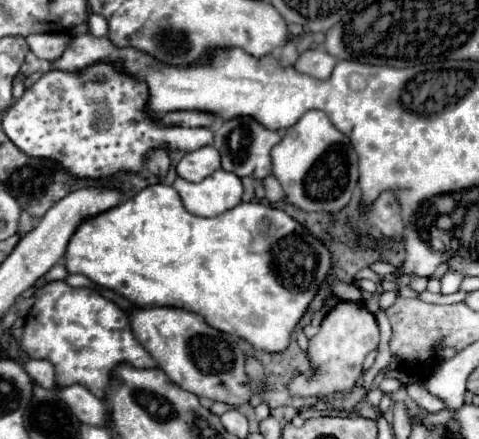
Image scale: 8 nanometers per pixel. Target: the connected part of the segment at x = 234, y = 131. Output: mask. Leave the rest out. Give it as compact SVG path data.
M235 117L235 119L227 119L219 125L219 129L215 131L213 147L221 153L221 163L223 163L221 167L225 171L231 171L239 177L251 175L255 179L261 179L261 177L267 177L271 173L269 151L279 141L281 141L281 137L279 137L277 131L271 131L271 129L263 127L253 117Z

